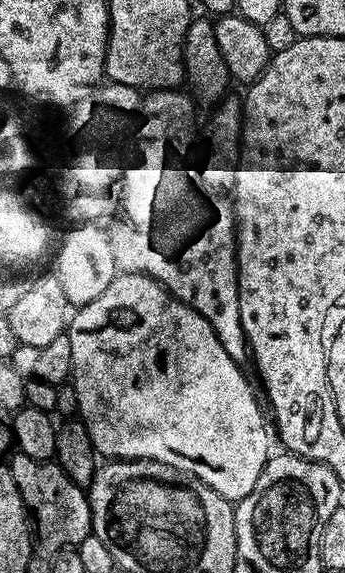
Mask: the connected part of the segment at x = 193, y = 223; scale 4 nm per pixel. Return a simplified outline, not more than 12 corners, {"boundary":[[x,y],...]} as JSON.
{"boundary":[[235,212],[187,215],[155,240],[110,228],[124,275],[147,275],[213,325],[240,365]]}

